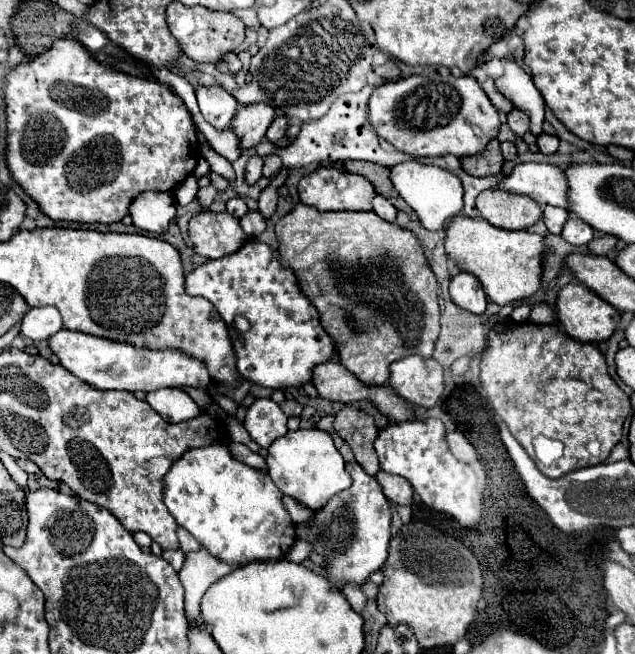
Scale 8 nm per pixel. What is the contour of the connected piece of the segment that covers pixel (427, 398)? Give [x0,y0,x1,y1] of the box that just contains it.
[388,356,444,408]

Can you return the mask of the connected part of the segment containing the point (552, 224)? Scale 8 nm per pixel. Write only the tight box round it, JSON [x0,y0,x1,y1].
[544,206,568,234]

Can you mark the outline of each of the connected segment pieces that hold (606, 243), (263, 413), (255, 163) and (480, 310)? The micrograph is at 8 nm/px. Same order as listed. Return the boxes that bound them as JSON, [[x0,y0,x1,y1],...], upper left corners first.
[[588,234,618,256],[244,398,288,448],[244,156,262,186],[450,272,486,314]]

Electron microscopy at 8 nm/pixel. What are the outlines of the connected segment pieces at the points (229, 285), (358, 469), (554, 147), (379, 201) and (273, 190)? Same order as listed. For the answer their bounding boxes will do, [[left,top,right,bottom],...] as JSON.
[[186,240,336,388],[296,462,390,590],[538,134,558,154],[372,196,398,222],[258,170,290,218]]

